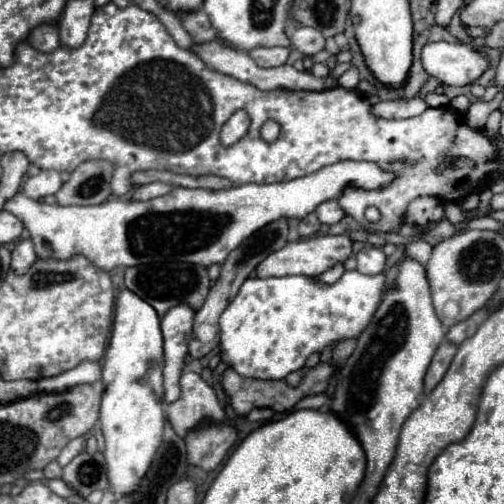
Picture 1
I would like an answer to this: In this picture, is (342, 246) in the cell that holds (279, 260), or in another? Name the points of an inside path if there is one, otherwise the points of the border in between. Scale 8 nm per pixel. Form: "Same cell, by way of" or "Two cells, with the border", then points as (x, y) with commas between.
Same cell, by way of (312, 255)

